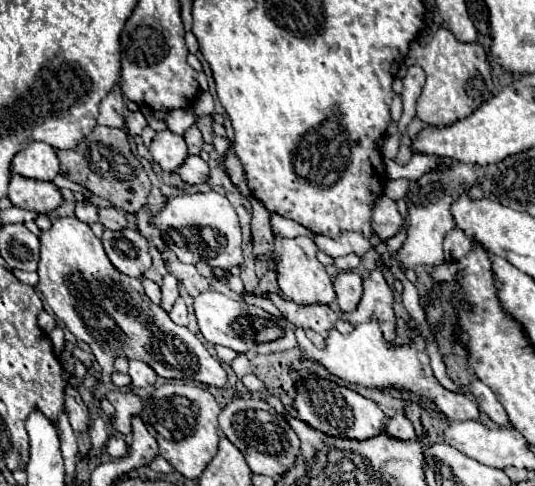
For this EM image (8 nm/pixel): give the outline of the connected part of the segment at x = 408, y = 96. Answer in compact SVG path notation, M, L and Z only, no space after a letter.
M409 65L407 67L407 75L403 77L403 115L401 115L401 123L411 123L411 119L415 117L415 103L417 97L421 95L421 89L425 85L425 71L419 65Z

